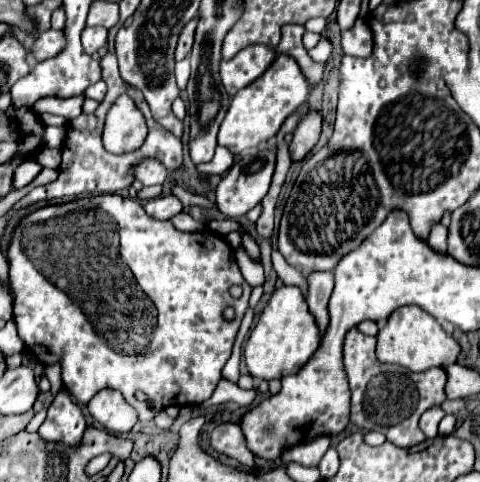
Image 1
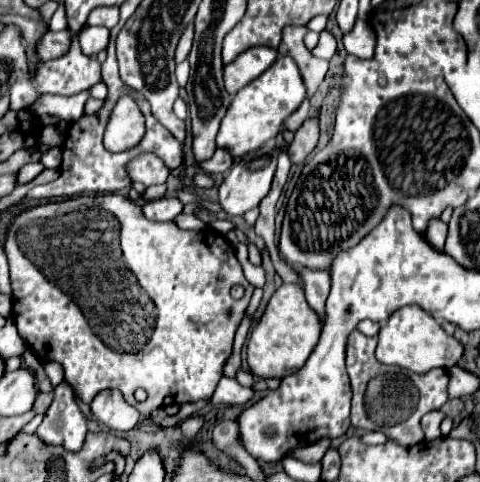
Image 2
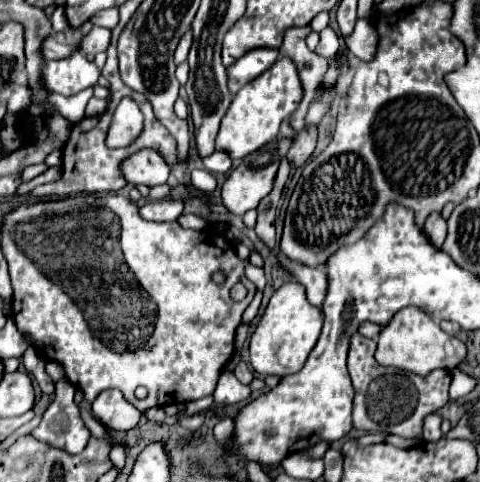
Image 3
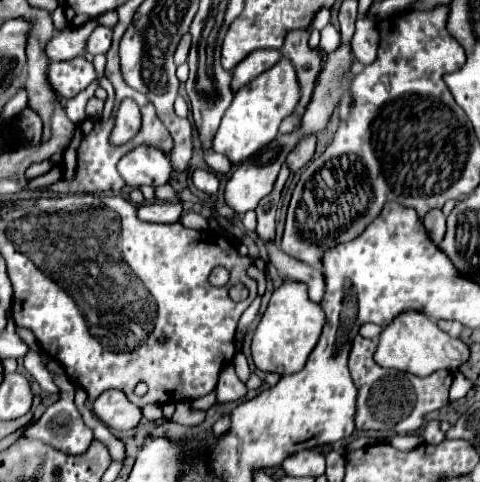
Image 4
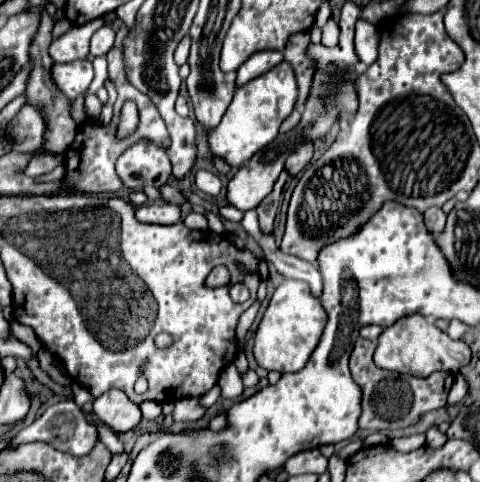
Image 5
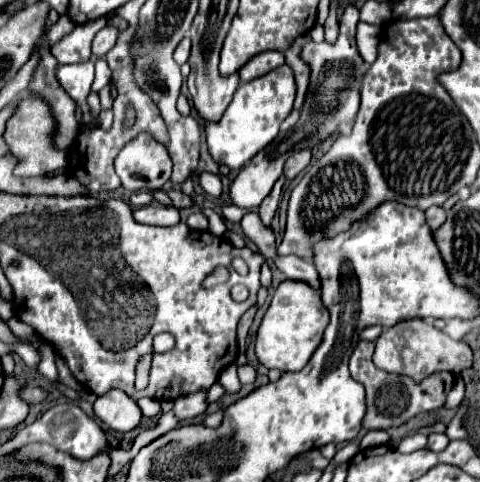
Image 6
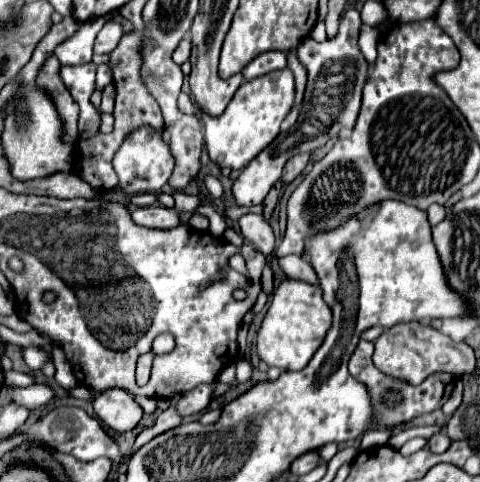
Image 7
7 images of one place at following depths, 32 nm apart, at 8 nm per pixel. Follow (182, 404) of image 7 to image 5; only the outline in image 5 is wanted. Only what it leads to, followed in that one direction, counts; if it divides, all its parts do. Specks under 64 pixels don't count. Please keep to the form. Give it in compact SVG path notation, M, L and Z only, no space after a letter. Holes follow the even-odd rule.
M188 398L188 400L178 400L172 418L180 422L196 422L204 416L204 408L198 404L200 398Z

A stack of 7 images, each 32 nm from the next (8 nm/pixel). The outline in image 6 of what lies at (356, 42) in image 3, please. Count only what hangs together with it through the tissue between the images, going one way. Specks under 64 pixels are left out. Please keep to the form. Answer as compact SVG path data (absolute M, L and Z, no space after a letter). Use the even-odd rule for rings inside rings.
M360 22L358 32L356 32L356 46L366 64L372 64L376 60L378 42L380 42L380 26Z

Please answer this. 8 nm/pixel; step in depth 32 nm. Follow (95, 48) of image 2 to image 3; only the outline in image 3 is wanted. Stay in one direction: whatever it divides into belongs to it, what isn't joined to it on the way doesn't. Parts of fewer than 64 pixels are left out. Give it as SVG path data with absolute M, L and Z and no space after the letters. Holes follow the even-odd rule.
M94 26L82 40L82 52L86 56L94 56L98 52L106 52L108 44L110 44L110 30Z

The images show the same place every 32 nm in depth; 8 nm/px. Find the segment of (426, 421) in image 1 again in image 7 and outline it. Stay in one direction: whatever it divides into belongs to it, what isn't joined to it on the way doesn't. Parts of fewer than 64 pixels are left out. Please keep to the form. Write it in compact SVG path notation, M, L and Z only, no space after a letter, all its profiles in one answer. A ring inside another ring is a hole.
M444 432L434 434L434 436L430 436L430 438L428 438L428 448L430 448L432 452L436 452L436 454L444 452L448 446L450 446L450 440L448 440L448 436L446 436Z

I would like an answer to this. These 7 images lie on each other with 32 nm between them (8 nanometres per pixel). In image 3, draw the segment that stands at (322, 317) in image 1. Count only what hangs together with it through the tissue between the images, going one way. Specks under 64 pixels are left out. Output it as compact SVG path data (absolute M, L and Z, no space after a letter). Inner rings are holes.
M278 252L278 262L292 272L292 276L306 288L306 298L312 306L322 310L322 302L328 290L328 276L326 276L326 268L308 268L296 262L286 260L286 256L282 252Z

